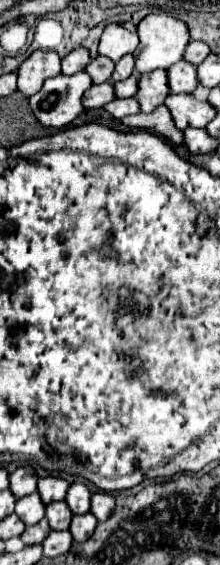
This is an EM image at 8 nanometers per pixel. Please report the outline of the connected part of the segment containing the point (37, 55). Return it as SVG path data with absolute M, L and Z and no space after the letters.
M52 50L32 52L18 68L18 90L32 96L40 90L44 78L60 74L60 56Z

